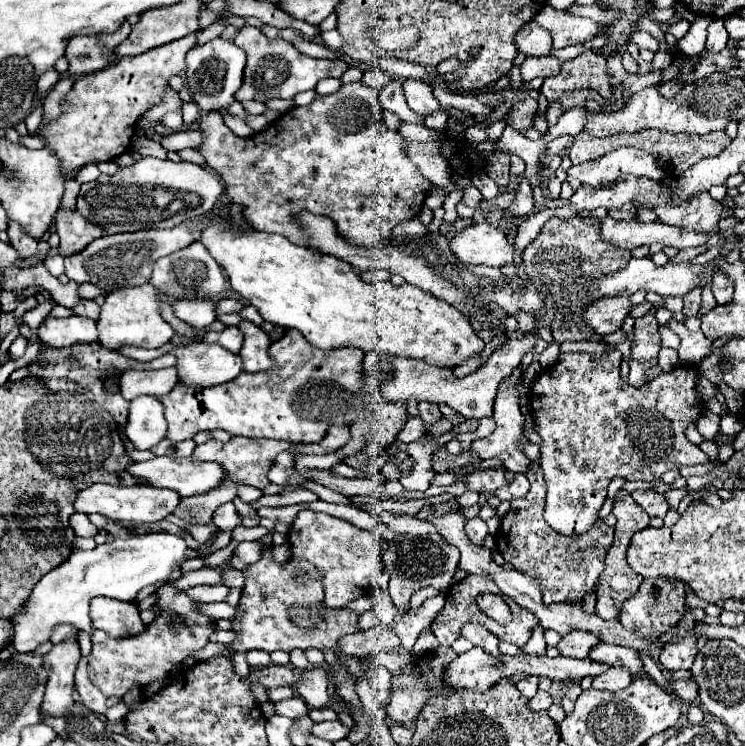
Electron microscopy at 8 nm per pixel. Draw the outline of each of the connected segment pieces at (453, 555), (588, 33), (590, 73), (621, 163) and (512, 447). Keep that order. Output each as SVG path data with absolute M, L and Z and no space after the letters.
M402 535L396 541L390 543L388 551L384 553L384 565L390 571L390 597L394 605L398 607L400 613L410 611L410 595L414 589L420 587L436 587L440 591L448 591L450 585L454 583L454 573L458 567L460 551L446 543L442 535L424 535L424 537L412 537L412 535Z
M547 4L542 7L542 11L538 11L534 21L552 35L552 45L556 49L578 45L598 35L598 23L590 23L590 19L555 10Z
M584 51L576 59L564 61L562 71L558 75L544 79L542 93L546 95L548 101L556 101L566 91L586 87L596 89L606 103L612 101L610 77L604 65L604 57L600 57L596 51Z
M622 147L618 151L612 151L610 155L602 155L602 159L574 165L568 169L570 177L576 177L582 185L598 189L610 187L616 181L616 177L628 173L636 177L650 177L654 181L660 181L664 175L656 159L636 147Z
M502 379L498 395L496 395L492 417L496 421L496 429L488 437L474 439L472 453L480 459L498 459L504 465L504 469L508 469L512 473L526 473L526 469L530 467L530 459L524 455L524 445L520 443L524 417L520 413L520 403L518 403L518 385L508 385L508 379Z

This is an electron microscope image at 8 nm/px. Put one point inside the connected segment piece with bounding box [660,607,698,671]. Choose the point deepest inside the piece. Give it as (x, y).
(679, 654)

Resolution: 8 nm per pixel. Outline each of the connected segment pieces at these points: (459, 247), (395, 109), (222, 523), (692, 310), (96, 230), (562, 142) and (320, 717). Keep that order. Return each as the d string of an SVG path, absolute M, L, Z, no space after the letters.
M488 223L472 225L448 239L448 243L458 259L468 265L504 267L514 263L516 247L508 243L508 237L502 229Z
M392 79L382 91L380 91L380 101L386 111L396 113L402 121L406 123L424 123L424 117L418 117L406 103L404 91L402 91L402 79Z
M232 502L221 505L215 511L213 523L221 530L234 530L242 525L241 518Z
M694 289L694 291L690 291L690 293L684 297L684 309L682 309L682 313L684 313L686 317L690 317L690 315L698 315L700 293L702 293L702 289Z
M58 211L56 213L56 233L60 237L60 255L70 257L78 251L84 251L88 243L102 237L102 227L94 227L92 223L86 223L82 215L74 211Z
M562 135L562 137L554 139L554 141L548 145L548 151L550 151L550 153L556 153L556 155L566 155L568 147L570 147L570 139L568 139L566 135Z
M332 707L310 709L310 713L308 713L308 715L312 717L312 721L314 721L314 723L318 723L318 721L334 721L334 719L338 719L338 713L336 713Z

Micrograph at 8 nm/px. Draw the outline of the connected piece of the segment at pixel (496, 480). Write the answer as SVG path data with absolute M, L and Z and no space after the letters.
M476 469L464 480L467 488L478 493L490 492L494 493L494 489L502 487L506 483L504 479L504 471L496 471L496 469Z

